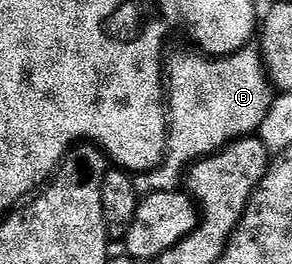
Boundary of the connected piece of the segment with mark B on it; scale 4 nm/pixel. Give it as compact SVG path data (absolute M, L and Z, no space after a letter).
M245 49L237 55L225 55L217 59L195 54L176 55L173 59L171 56L170 87L176 92L173 95L171 92L166 99L170 108L166 148L170 161L161 163L154 171L135 176L136 187L141 193L173 190L179 184L176 183L179 179L181 182L182 169L189 166L193 157L211 155L232 140L259 128L268 106L272 104L274 91L266 78L259 50Z

